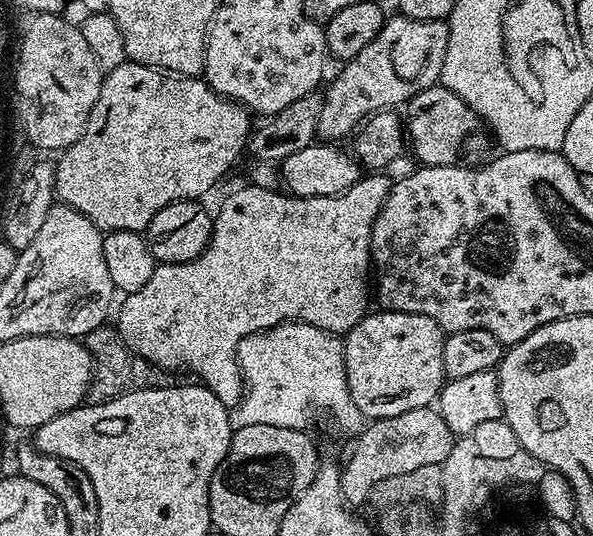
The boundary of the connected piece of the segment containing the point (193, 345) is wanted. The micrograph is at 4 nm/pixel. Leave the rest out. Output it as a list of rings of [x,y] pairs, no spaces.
[[[366,173],[359,177],[344,193],[317,195],[303,199],[299,195],[283,193],[278,189],[270,190],[253,185],[245,186],[240,188],[239,191],[232,192],[219,205],[218,215],[216,211],[213,216],[214,232],[210,235],[204,253],[200,253],[200,257],[196,257],[192,261],[184,261],[183,263],[158,263],[154,268],[152,277],[148,277],[148,282],[144,284],[144,289],[123,298],[122,308],[118,311],[118,323],[116,322],[118,334],[122,336],[122,340],[130,346],[132,351],[148,360],[153,367],[161,367],[167,373],[187,371],[188,374],[195,375],[198,378],[195,380],[212,393],[216,393],[216,397],[220,397],[220,401],[228,409],[237,407],[244,394],[242,370],[238,364],[238,346],[244,337],[248,337],[257,331],[267,331],[269,327],[291,321],[316,325],[332,335],[342,337],[366,316],[369,308],[366,306],[372,303],[372,260],[370,258],[372,227],[388,197],[392,179],[389,179],[386,173]]]

